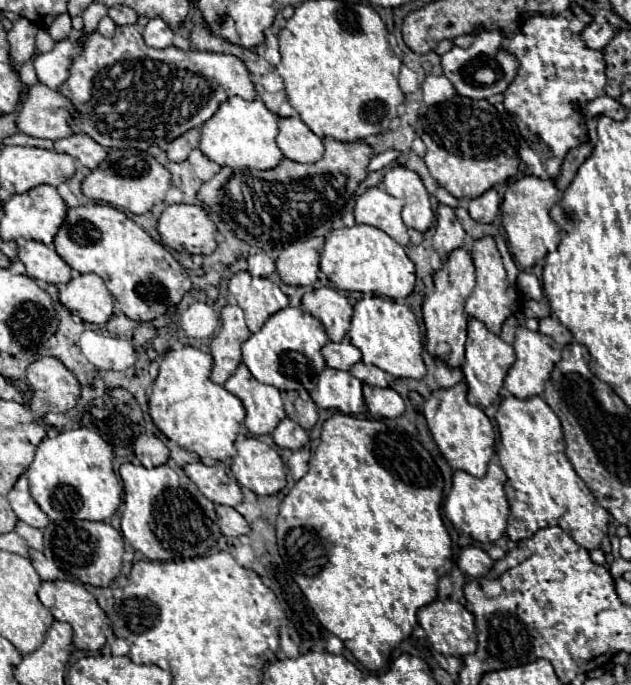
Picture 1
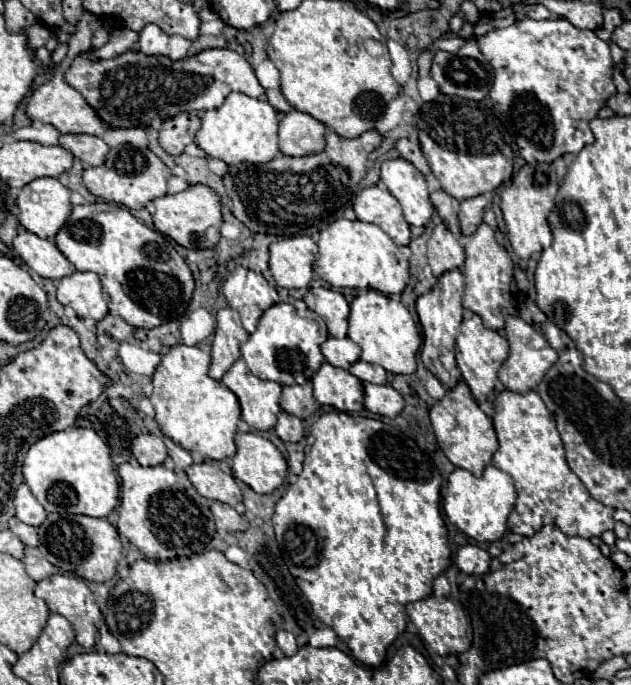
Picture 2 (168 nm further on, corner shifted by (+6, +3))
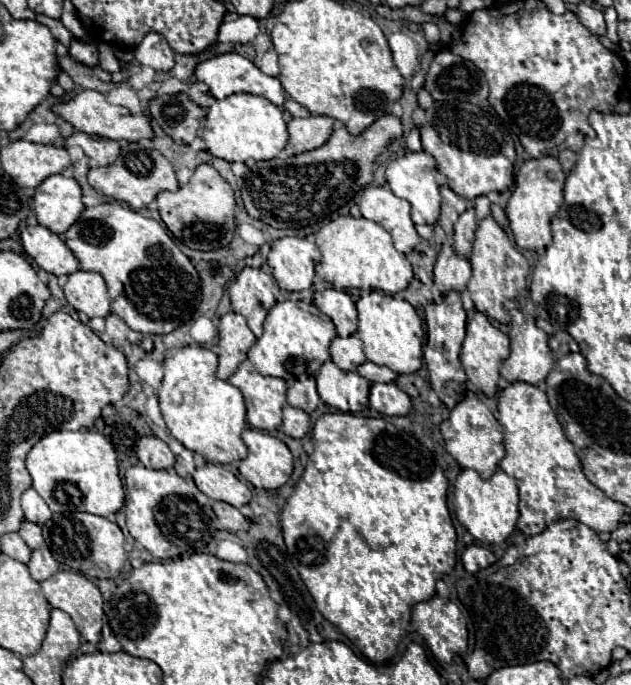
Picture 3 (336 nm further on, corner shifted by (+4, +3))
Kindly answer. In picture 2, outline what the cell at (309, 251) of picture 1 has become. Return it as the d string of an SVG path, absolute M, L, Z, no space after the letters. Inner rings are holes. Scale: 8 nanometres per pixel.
M291 237L269 247L269 269L279 287L305 289L313 275L317 245L311 237Z

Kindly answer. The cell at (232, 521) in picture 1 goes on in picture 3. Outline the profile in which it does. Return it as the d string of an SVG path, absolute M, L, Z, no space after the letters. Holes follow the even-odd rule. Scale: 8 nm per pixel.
M215 501L213 503L213 511L215 511L215 515L221 521L221 525L223 525L225 531L229 531L229 533L241 533L241 531L249 529L249 519L245 519L239 513L239 509L235 509L233 505L223 503L223 501Z

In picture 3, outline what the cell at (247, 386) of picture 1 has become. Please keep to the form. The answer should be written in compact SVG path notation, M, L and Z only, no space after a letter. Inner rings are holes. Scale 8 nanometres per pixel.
M243 361L229 383L241 389L251 427L273 431L281 425L281 409L285 405L287 391L287 383L283 379L265 377L255 371L251 361Z

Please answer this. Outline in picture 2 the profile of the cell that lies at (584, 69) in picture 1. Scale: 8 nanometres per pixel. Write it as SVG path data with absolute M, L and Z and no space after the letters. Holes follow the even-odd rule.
M523 19L479 37L477 43L495 69L489 97L509 113L519 155L527 163L551 163L595 141L589 121L615 93L615 83L609 45L593 31L577 29L567 19Z

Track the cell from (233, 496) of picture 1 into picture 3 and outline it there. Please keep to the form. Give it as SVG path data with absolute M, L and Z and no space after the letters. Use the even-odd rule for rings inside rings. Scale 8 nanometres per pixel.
M207 463L205 467L197 469L193 473L193 479L209 499L225 501L237 509L247 505L253 497L251 489L243 481L239 481L231 471L227 471L225 465L219 463Z

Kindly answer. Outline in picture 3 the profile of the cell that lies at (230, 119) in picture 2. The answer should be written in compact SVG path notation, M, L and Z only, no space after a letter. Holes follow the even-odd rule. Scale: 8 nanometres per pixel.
M235 93L227 99L219 99L209 107L201 137L207 151L225 161L267 161L275 159L287 145L287 125L283 121L283 109L267 101L265 97Z

